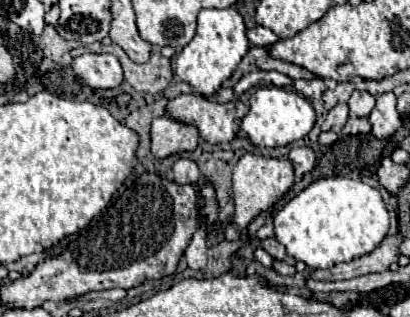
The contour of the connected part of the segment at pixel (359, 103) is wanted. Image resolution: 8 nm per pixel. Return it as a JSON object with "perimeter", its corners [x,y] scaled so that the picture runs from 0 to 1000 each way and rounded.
{"perimeter":[[[861,287],[851,312],[851,363],[856,369],[895,369],[915,338],[915,306],[895,287]]]}

